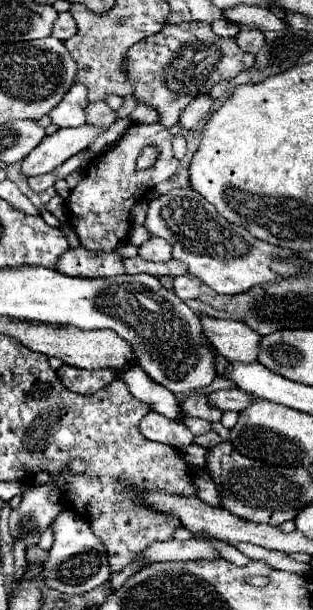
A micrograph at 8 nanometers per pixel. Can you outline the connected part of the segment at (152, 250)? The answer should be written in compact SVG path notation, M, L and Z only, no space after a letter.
M149 238L141 248L139 248L139 256L145 258L145 260L151 260L151 262L167 262L171 258L171 252L173 252L173 246L163 240L163 238Z

